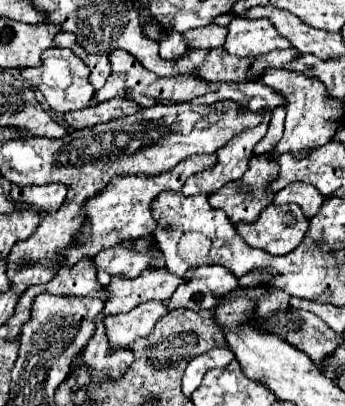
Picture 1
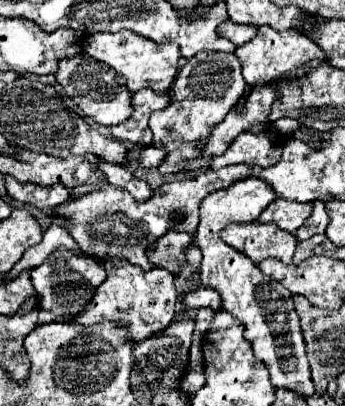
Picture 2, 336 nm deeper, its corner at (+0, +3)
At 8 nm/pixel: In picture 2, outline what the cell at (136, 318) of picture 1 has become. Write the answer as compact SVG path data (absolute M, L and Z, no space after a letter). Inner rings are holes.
M200 287L184 297L184 309L200 309L200 307L210 307L212 311L218 311L222 307L222 299L218 291L212 287Z

